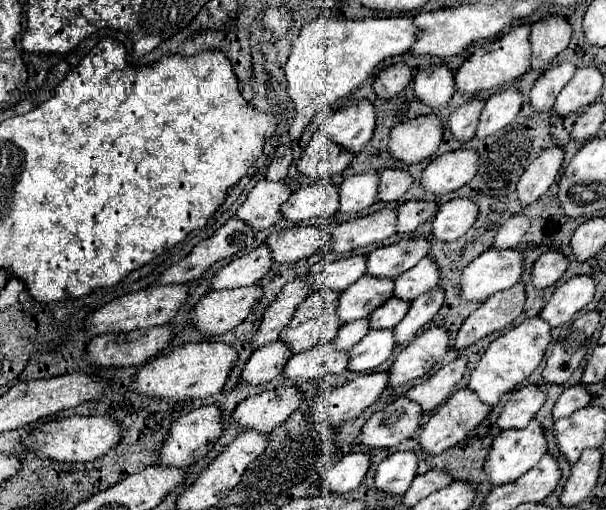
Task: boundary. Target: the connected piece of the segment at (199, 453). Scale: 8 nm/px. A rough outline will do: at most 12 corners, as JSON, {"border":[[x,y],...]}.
{"border":[[201,406],[171,424],[159,464],[187,468],[223,434],[221,408]]}

